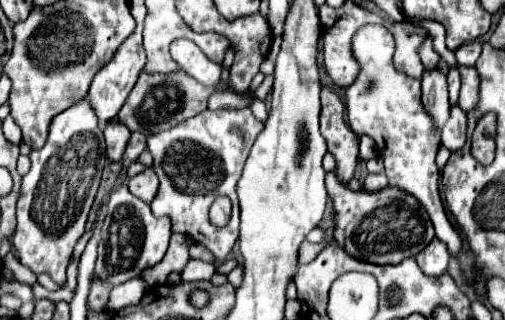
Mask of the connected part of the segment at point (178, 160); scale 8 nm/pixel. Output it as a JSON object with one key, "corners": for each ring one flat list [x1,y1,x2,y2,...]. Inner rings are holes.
{"corners":[[221,108,205,110,195,118,189,118,169,130,147,138,147,148,153,156,153,170,157,172,161,182,159,192,151,202,153,214,169,216,173,232,187,234,197,244,203,244,217,262,229,256,239,236,239,200,235,186,243,174,249,150,261,130,263,122,257,120,249,108],[221,194,231,198,233,214,225,228,215,228,209,224,207,208]]}

